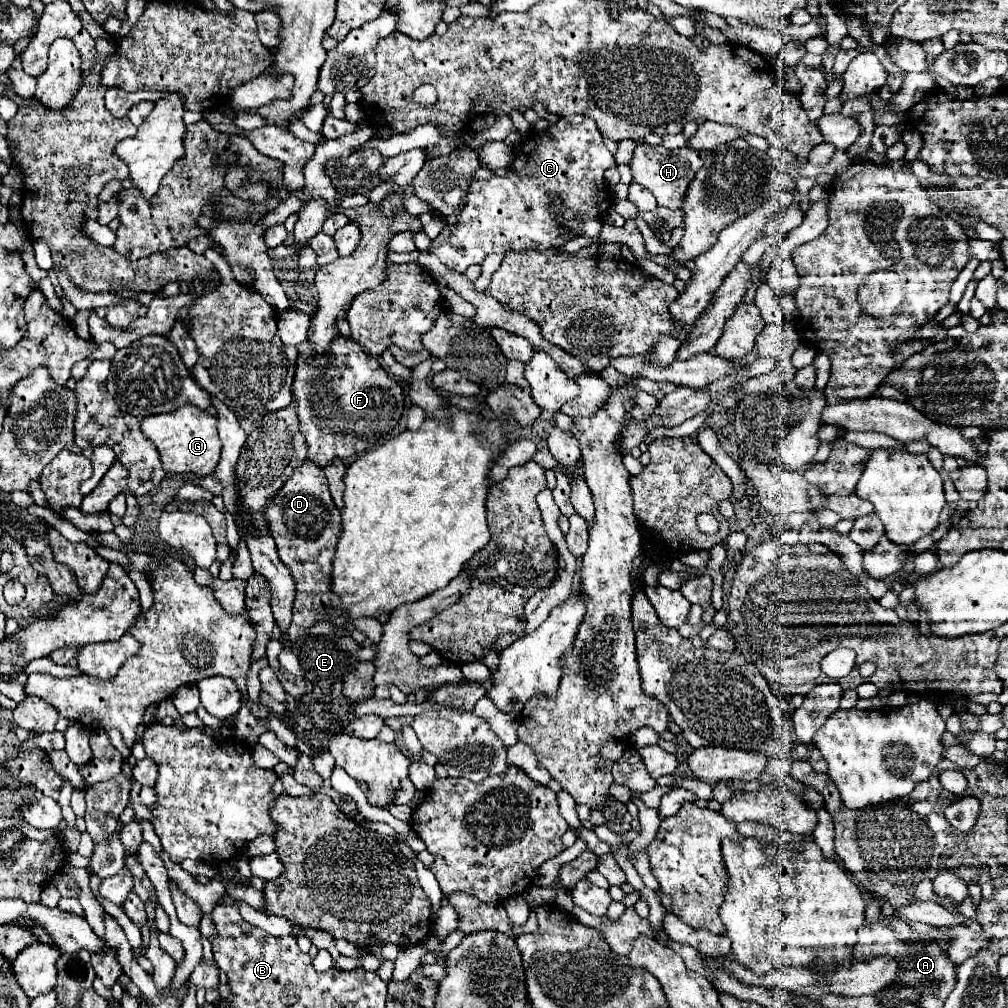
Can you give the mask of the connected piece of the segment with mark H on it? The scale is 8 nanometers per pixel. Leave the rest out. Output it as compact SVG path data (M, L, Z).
M638 142L636 150L632 154L630 168L632 168L632 174L634 174L634 182L648 188L656 196L660 206L678 210L678 208L682 208L682 198L688 190L688 184L692 182L694 174L704 164L706 156L708 156L708 152L704 152L704 150L692 150L692 148L666 150L664 146L650 146L646 142Z

